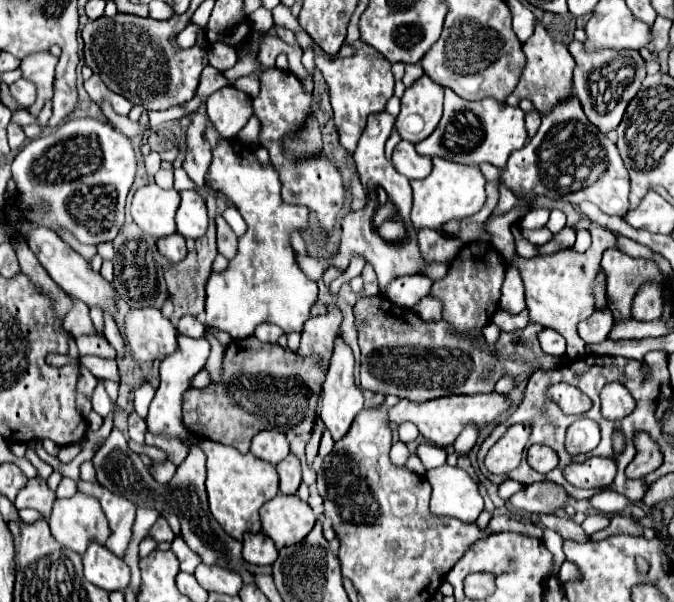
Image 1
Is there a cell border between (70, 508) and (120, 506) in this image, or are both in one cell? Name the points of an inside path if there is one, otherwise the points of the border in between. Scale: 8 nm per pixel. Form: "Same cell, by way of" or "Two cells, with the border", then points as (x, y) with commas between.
Two cells, with the border (77, 492), (87, 496), (91, 495), (100, 502), (111, 529), (110, 538), (105, 544)

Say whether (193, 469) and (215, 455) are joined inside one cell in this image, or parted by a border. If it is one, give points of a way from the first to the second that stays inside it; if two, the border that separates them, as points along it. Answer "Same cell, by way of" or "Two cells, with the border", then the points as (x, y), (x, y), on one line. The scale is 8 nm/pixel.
Two cells, with the border (197, 445), (203, 451), (206, 458), (207, 479), (205, 490), (207, 491), (210, 513), (220, 524), (220, 527), (230, 537), (234, 538)

